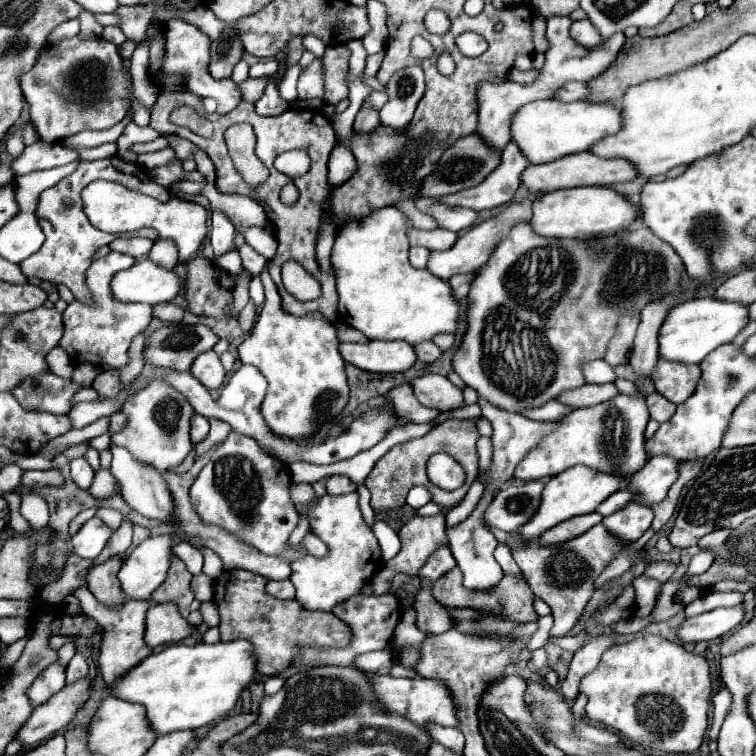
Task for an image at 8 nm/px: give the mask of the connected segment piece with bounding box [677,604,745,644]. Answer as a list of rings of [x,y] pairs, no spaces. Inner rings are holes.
[[[743,604],[731,606],[731,608],[717,608],[707,614],[699,614],[695,618],[687,618],[679,628],[677,636],[679,642],[701,642],[701,640],[715,640],[735,628],[743,622],[745,608]]]

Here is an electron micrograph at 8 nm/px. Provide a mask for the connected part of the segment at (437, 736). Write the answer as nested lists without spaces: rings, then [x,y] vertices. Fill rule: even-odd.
[[[431,724],[429,734],[435,742],[443,744],[445,748],[451,748],[455,752],[463,752],[465,740],[463,740],[463,732],[459,728],[443,728],[439,724]]]

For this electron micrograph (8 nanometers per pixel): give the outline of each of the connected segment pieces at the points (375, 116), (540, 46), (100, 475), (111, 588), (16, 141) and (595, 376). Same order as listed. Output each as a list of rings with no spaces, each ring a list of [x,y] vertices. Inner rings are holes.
[[[363,102],[361,104],[361,110],[355,118],[355,130],[365,130],[365,132],[371,132],[379,126],[379,112],[375,108],[369,106],[369,102]]]
[[[535,16],[535,20],[533,20],[533,42],[535,42],[535,52],[545,54],[547,52],[547,38],[541,34],[541,24],[543,24],[543,20]]]
[[[99,468],[95,472],[95,480],[93,480],[91,488],[89,488],[89,494],[93,498],[97,498],[97,500],[107,500],[107,498],[119,494],[119,484],[117,484],[117,480],[113,478],[113,474],[109,470]]]
[[[109,558],[101,566],[93,566],[87,576],[87,586],[95,594],[103,606],[121,606],[127,598],[123,598],[123,590],[119,590],[117,572],[121,568],[121,560]]]
[[[17,130],[13,136],[9,136],[9,140],[7,140],[7,152],[15,158],[15,156],[19,156],[21,152],[23,152],[23,148],[25,148],[25,144],[23,144],[23,140],[21,140],[21,130]]]
[[[593,360],[593,362],[585,364],[583,374],[585,374],[588,384],[604,384],[617,380],[617,374],[605,360]]]

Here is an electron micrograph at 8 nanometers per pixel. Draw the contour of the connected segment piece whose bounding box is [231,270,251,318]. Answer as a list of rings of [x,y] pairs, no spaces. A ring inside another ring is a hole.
[[[247,270],[241,272],[239,276],[239,282],[235,286],[235,310],[231,310],[231,318],[237,318],[241,314],[241,310],[245,308],[245,304],[249,302],[249,280],[251,280],[251,274]]]

